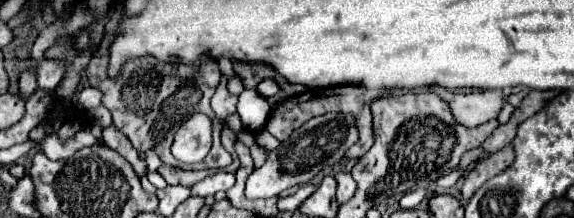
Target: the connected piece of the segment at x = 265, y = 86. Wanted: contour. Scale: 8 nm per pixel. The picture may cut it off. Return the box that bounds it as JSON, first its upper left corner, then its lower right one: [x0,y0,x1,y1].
[257,79,279,97]

